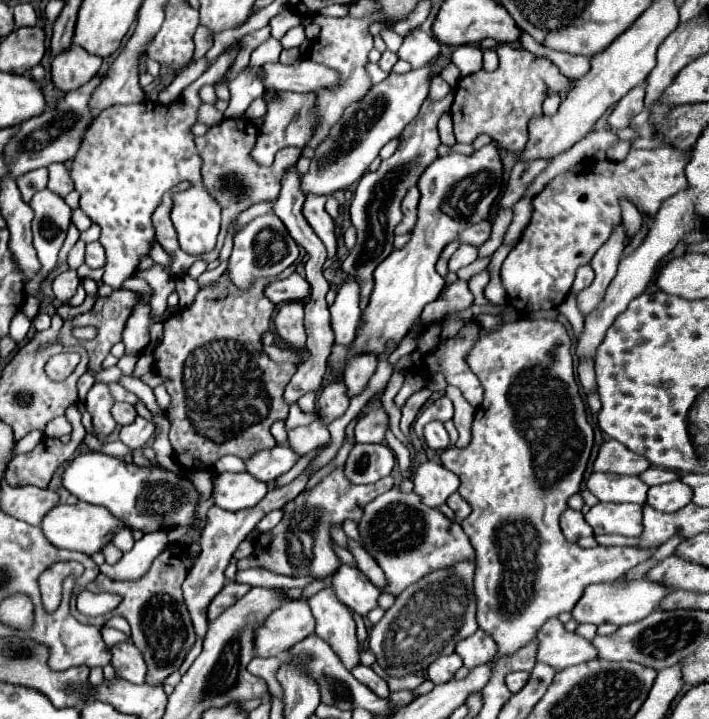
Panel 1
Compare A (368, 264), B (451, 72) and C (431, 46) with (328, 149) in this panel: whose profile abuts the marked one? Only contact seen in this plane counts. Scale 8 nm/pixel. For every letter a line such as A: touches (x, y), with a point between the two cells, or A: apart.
A: touches (413, 118)
B: touches (445, 67)
C: touches (421, 67)

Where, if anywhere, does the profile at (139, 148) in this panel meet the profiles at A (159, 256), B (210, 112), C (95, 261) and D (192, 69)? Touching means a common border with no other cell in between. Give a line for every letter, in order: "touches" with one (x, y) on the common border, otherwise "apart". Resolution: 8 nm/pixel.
A: touches (151, 247)
B: touches (197, 112)
C: touches (104, 252)
D: touches (183, 88)

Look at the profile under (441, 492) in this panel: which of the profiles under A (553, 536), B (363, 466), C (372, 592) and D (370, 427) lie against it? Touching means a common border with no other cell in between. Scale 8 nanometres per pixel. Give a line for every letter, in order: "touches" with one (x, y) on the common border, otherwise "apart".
A: touches (452, 472)
B: apart
C: apart
D: apart

